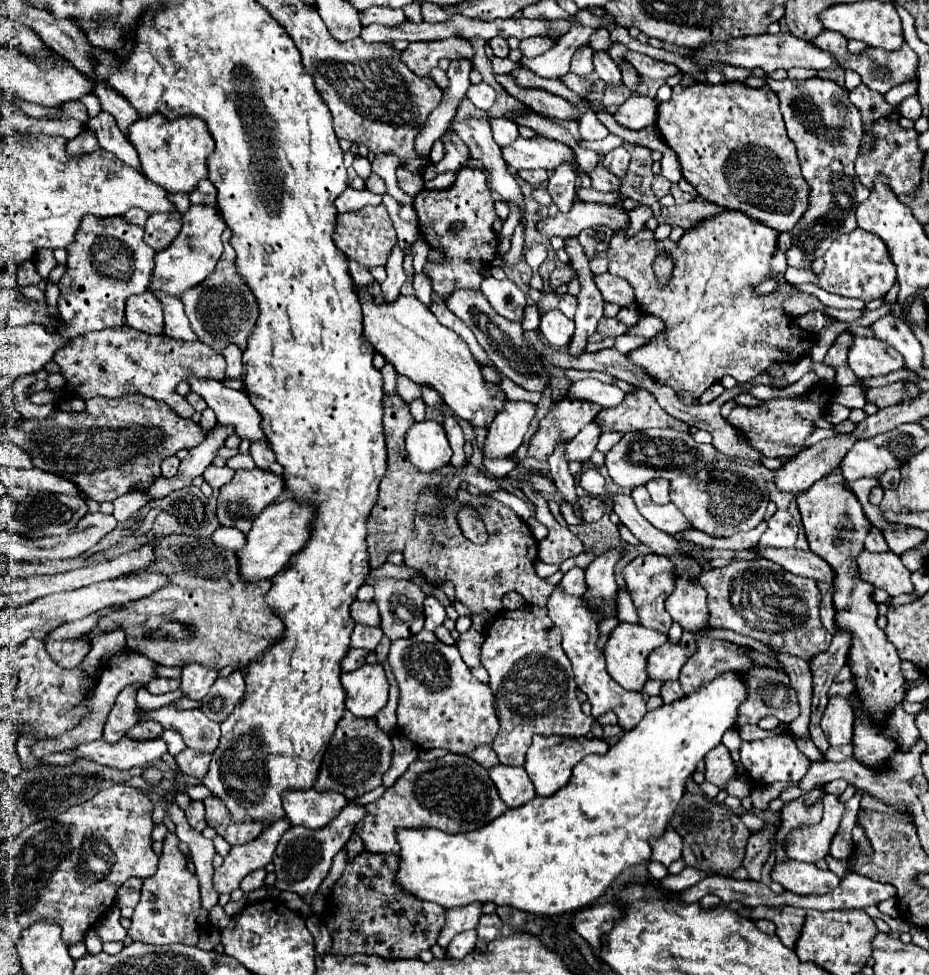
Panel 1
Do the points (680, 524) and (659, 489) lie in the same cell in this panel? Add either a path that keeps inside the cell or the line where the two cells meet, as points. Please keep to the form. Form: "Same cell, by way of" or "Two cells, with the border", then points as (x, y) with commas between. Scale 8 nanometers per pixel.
Two cells, with the border (646, 486), (655, 504), (667, 505), (670, 503)

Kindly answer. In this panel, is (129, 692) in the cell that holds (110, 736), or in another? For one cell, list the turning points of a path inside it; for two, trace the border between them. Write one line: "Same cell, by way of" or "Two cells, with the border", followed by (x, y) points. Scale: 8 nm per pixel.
Same cell, by way of (112, 726), (127, 717)

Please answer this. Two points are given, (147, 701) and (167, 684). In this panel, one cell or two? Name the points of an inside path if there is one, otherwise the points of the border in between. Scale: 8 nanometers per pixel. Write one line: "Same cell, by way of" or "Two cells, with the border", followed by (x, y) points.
Two cells, with the border (146, 686), (153, 694), (156, 695), (165, 695), (169, 692), (178, 691)

